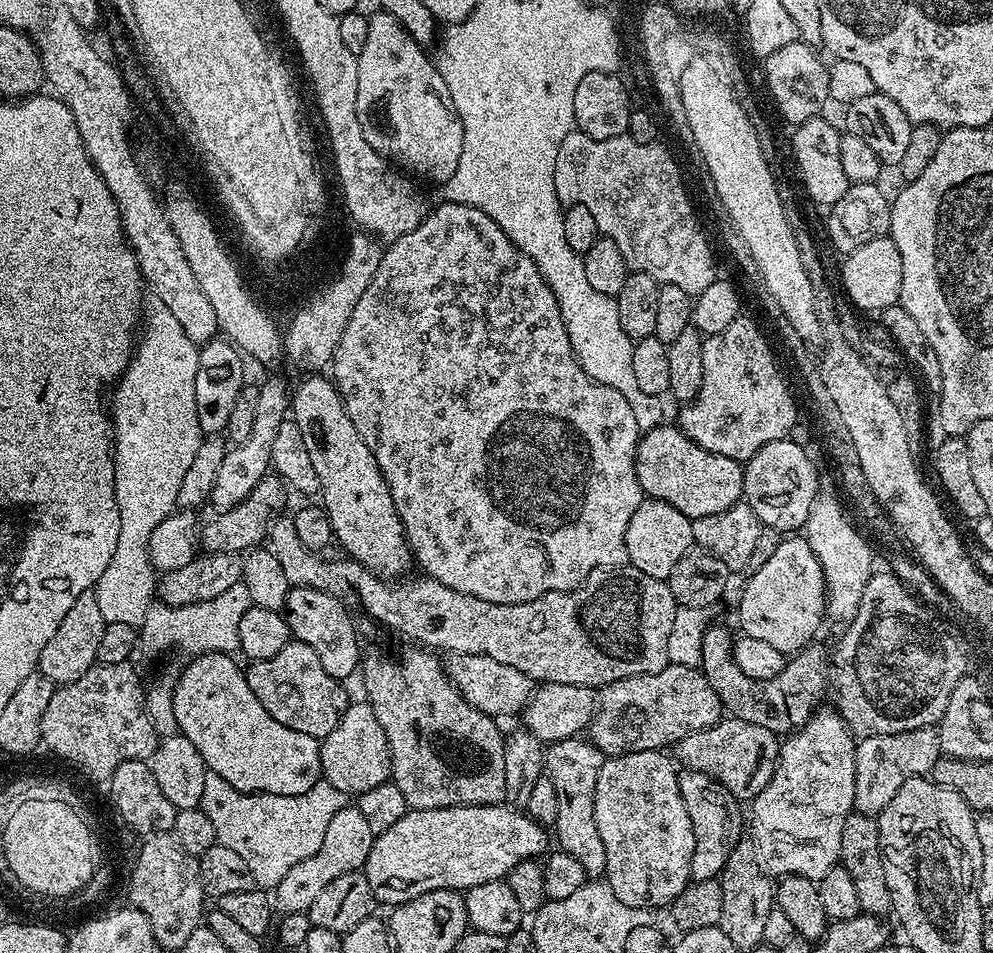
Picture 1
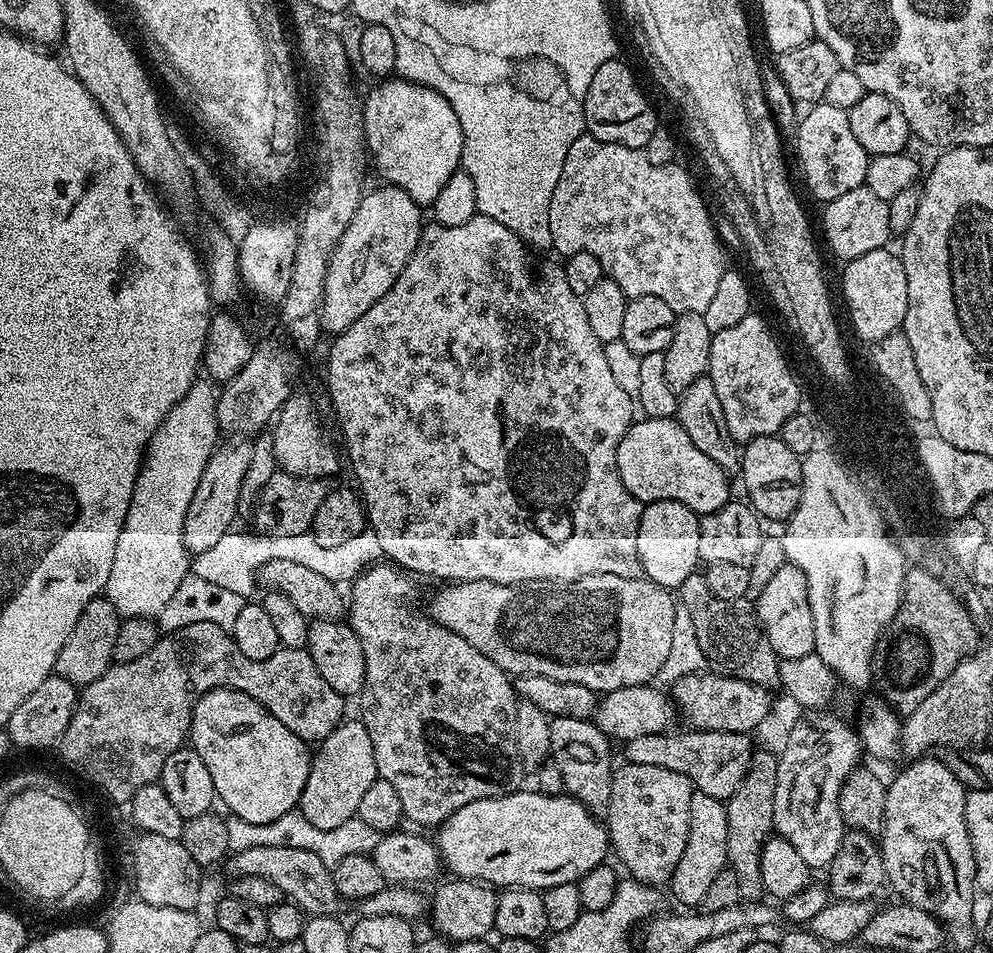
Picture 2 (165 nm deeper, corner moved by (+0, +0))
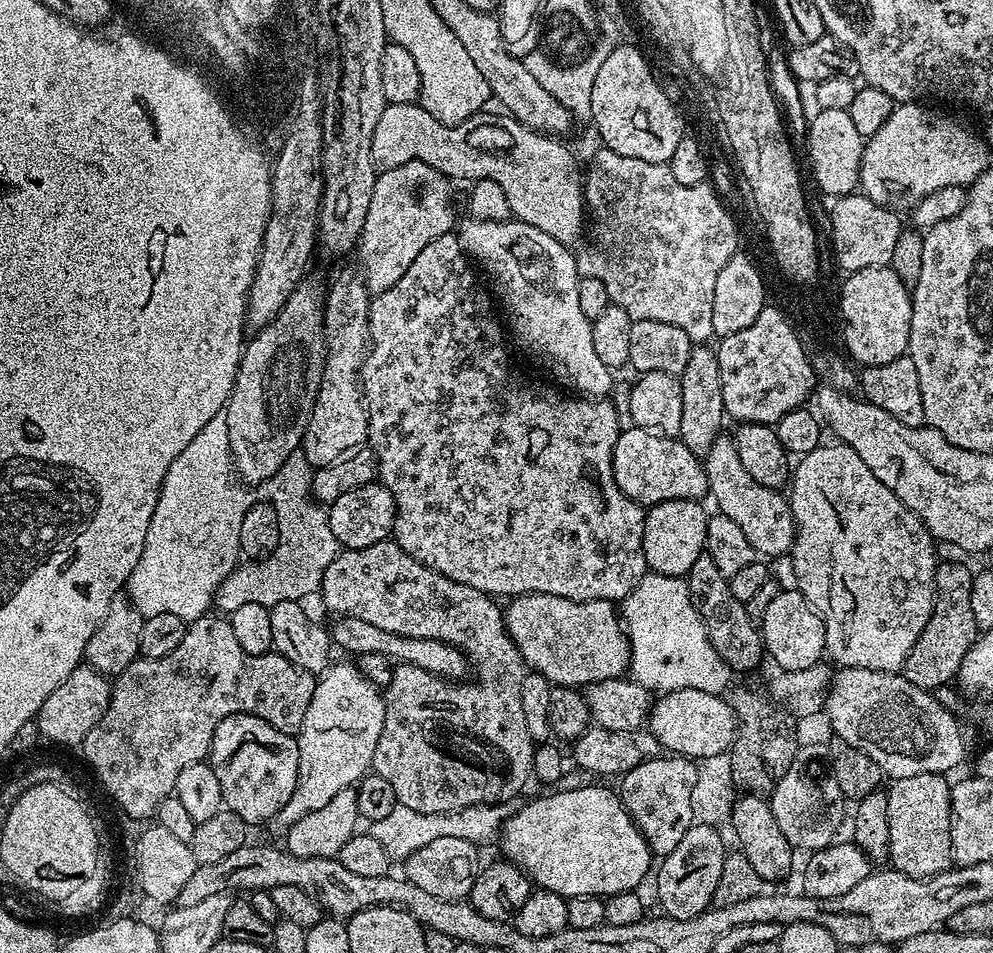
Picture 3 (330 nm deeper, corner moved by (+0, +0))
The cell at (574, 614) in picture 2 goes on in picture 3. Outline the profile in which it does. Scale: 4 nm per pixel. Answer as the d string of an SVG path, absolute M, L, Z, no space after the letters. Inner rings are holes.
M528 592L525 596L511 597L507 604L503 609L504 625L520 652L525 669L542 674L552 685L579 689L594 682L621 679L629 671L628 634L624 631L621 613L613 601L571 600L558 598L554 594Z

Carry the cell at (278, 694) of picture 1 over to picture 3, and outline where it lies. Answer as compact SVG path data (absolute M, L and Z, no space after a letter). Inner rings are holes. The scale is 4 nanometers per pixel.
M205 614L191 621L184 629L182 642L178 642L178 646L174 646L174 650L170 650L170 654L166 654L166 658L150 658L149 660L137 658L130 662L130 666L126 666L126 670L122 670L117 674L110 684L112 693L106 706L106 714L102 714L100 721L92 727L90 734L86 734L84 739L82 745L82 751L84 751L82 754L83 763L86 764L91 761L96 766L97 772L103 777L104 784L107 784L110 792L119 801L119 811L128 815L132 820L144 820L147 816L148 819L155 817L156 807L162 802L162 798L175 793L178 774L182 774L182 770L186 770L186 766L199 764L207 757L210 750L210 742L214 736L214 726L218 726L218 722L222 718L226 718L230 714L242 714L245 712L270 722L270 726L274 726L278 730L293 734L299 733L302 726L302 718L306 718L306 706L310 706L310 698L316 689L317 677L311 672L294 666L294 662L282 658L274 650L266 654L248 656L246 650L242 650L242 646L238 646L238 641L234 639L234 630L228 625L227 619L220 614L212 615Z

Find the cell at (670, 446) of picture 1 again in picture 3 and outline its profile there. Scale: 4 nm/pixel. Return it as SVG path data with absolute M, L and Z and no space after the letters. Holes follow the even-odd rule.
M641 428L621 431L612 455L612 473L622 494L641 506L671 500L703 501L710 492L701 457L695 456L677 437L660 436Z

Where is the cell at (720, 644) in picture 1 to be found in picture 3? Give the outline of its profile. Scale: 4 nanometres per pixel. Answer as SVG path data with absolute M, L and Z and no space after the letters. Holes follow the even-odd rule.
M702 555L694 566L690 566L688 575L688 589L690 598L702 618L702 622L708 631L710 642L714 650L728 663L729 669L733 673L748 672L751 668L756 668L760 664L760 659L765 659L764 637L760 634L757 621L751 620L744 609L745 601L734 598L730 594L728 577L714 566L714 558Z

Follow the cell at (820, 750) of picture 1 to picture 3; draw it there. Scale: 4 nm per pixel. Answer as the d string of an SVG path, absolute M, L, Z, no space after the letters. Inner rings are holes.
M839 442L825 443L819 448L815 448L810 454L799 457L797 466L790 476L790 503L792 505L792 518L796 523L796 537L792 543L790 559L792 559L792 572L796 575L795 587L805 596L812 605L814 611L824 619L824 629L826 630L826 652L829 657L833 656L837 660L840 668L877 668L879 672L899 673L904 667L906 658L918 642L918 634L926 630L926 622L930 622L932 608L936 605L936 566L938 563L937 545L934 537L929 532L919 518L904 505L878 478L874 478L874 473L850 450L850 446Z

